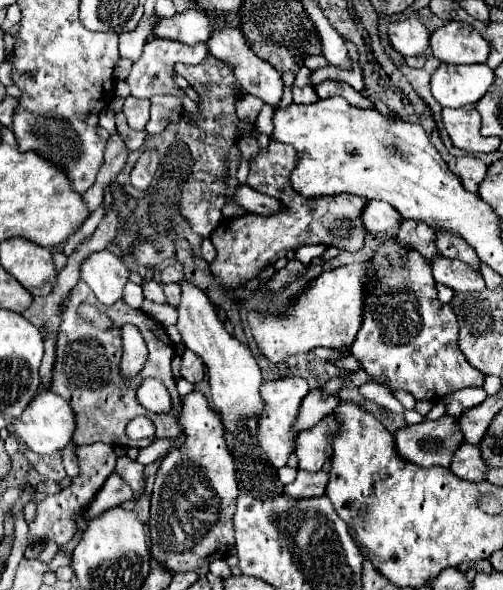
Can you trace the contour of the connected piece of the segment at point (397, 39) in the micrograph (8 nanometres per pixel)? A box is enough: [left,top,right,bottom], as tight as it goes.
[390,18,430,56]

